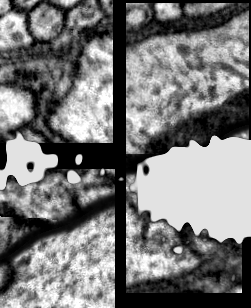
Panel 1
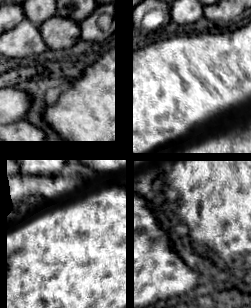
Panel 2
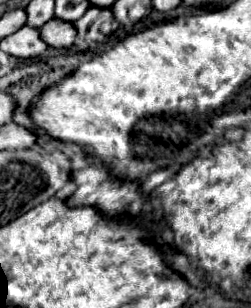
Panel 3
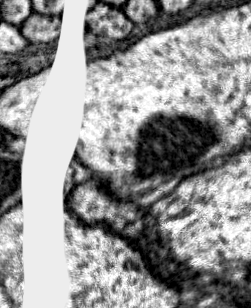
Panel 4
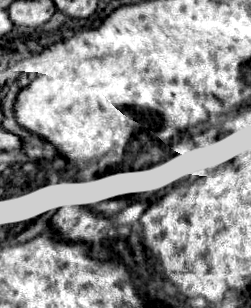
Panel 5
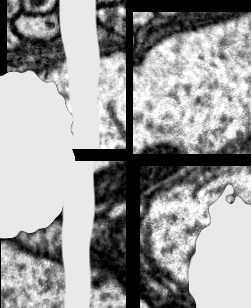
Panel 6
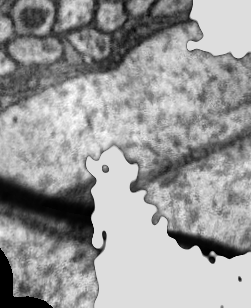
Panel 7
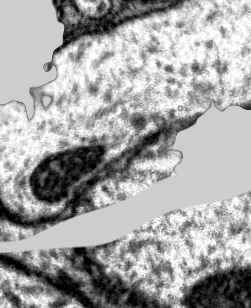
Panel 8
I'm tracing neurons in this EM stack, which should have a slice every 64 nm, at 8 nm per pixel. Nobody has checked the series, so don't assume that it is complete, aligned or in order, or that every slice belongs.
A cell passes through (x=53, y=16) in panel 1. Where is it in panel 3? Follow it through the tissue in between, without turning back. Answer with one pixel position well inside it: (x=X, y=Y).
(x=57, y=34)

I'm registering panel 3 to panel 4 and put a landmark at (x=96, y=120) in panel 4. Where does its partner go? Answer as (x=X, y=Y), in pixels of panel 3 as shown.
(x=83, y=117)

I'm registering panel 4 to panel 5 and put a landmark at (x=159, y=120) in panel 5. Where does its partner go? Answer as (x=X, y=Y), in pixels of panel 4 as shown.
(x=199, y=139)

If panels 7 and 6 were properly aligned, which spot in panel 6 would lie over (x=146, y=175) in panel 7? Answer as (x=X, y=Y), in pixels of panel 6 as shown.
(x=173, y=174)

